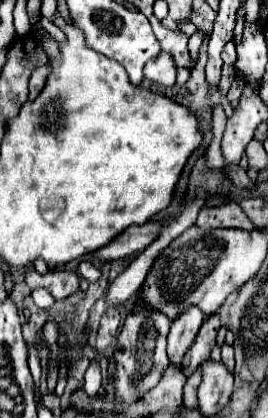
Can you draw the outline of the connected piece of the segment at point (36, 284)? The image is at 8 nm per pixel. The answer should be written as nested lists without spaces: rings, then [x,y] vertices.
[[[26,269],[24,281],[30,289],[48,289],[54,299],[66,299],[68,295],[78,291],[78,275],[66,269],[54,269],[44,275],[36,273],[36,269]]]

